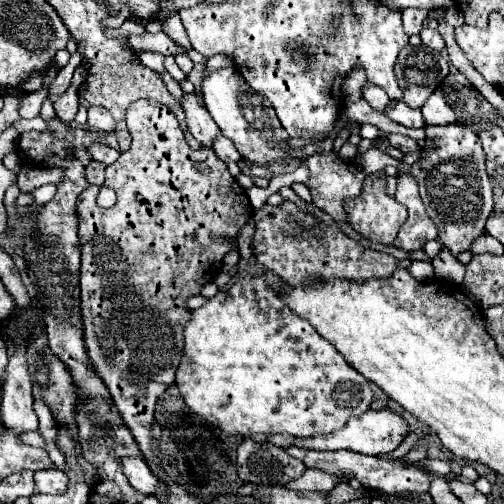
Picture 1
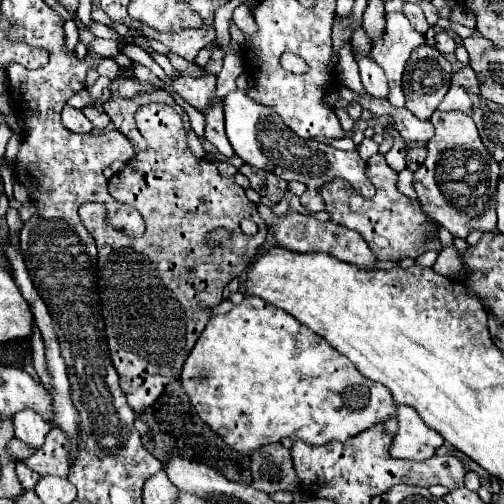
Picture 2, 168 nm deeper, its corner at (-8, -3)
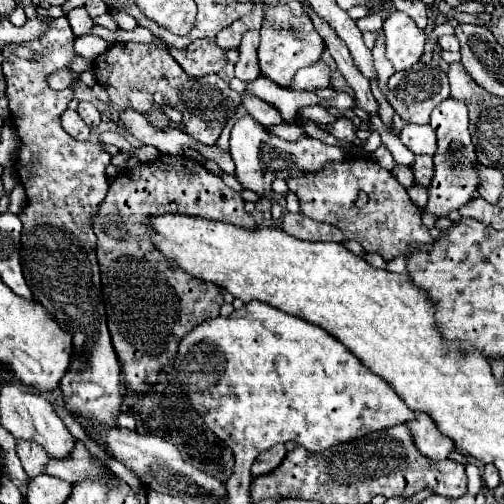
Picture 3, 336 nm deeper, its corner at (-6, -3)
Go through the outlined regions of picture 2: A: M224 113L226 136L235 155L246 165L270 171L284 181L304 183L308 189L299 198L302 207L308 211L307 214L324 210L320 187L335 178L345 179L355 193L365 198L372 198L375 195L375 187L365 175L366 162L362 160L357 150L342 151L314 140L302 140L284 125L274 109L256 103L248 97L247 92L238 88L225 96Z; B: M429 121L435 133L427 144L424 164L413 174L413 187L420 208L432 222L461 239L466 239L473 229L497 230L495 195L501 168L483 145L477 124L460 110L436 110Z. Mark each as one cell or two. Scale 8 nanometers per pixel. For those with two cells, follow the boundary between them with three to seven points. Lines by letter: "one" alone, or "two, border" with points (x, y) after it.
A: one
B: one

